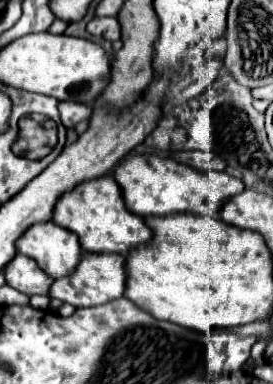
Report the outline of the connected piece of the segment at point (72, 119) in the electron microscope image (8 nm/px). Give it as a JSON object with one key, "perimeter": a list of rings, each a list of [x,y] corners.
{"perimeter":[[[59,102],[59,114],[61,114],[63,126],[71,128],[79,124],[81,120],[87,120],[91,116],[91,108],[87,108],[85,104],[75,104],[75,102]]]}

